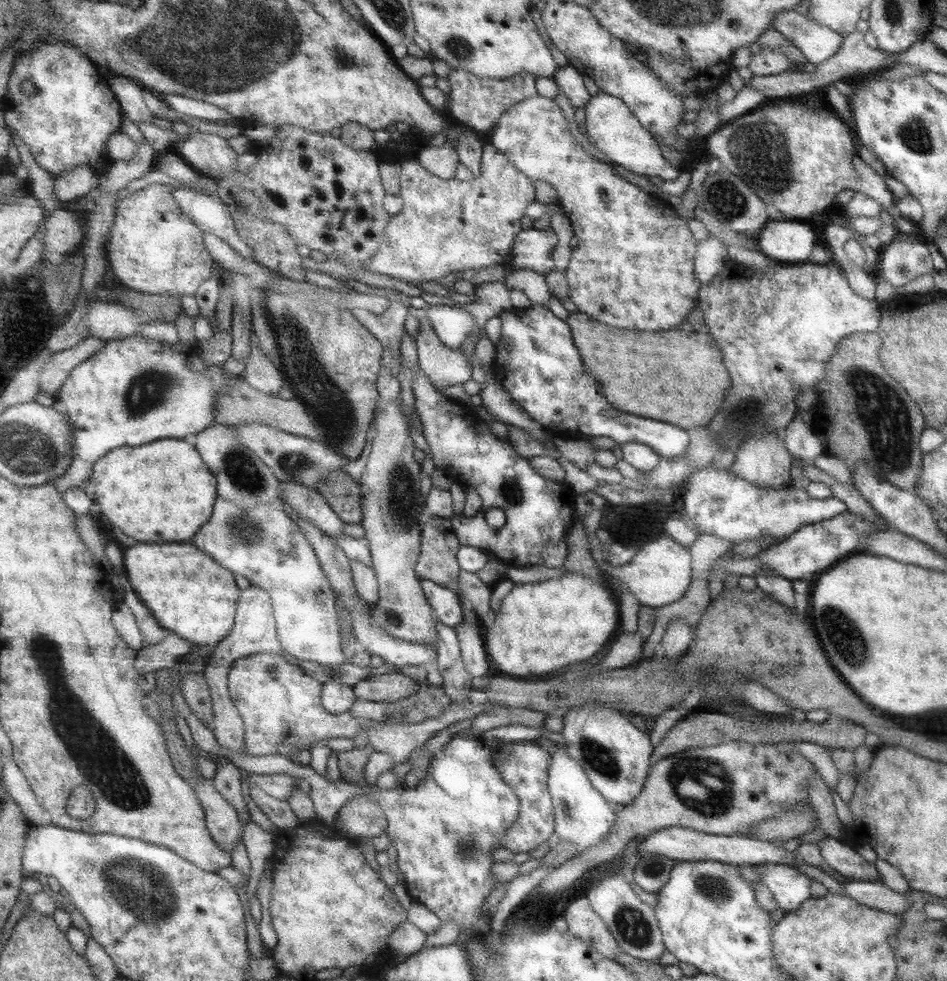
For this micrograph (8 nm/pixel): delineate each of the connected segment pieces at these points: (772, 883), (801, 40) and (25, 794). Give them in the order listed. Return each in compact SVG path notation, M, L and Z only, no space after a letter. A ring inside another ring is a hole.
M766 862L760 864L759 875L763 883L772 891L782 910L796 911L806 899L811 897L812 879L796 867Z
M797 10L778 11L773 18L773 27L794 43L814 65L834 56L844 36L827 26L810 20Z
M3 756L4 778L7 780L9 793L16 799L36 827L42 827L52 824L51 816L39 802L38 795L33 789L30 779L20 768L20 765L12 757Z

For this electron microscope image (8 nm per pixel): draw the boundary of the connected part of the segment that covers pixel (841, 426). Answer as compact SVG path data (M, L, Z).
M876 331L854 333L840 340L838 350L826 363L825 377L814 386L820 402L813 413L813 427L816 436L821 440L824 454L842 459L851 472L858 461L864 461L880 478L902 490L913 492L922 466L923 452L919 447L919 440L928 424L912 397L882 366L880 348L882 340Z

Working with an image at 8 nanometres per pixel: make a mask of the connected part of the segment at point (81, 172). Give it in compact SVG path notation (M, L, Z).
M86 166L57 177L57 194L62 201L82 201L100 186L101 175Z

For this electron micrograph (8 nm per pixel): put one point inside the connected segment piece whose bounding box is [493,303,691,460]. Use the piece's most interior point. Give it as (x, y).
(537, 363)

